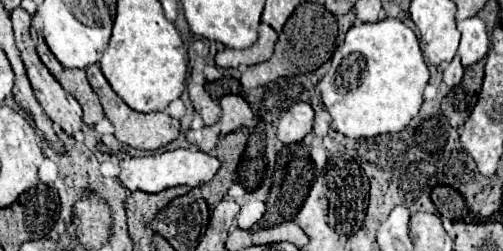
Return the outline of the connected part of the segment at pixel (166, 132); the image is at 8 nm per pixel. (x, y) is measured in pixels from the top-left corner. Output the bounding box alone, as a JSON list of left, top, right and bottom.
[86,65,180,151]

